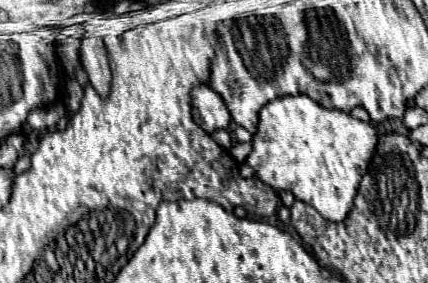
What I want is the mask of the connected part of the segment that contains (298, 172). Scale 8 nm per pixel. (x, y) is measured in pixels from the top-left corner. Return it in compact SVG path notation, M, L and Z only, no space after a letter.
M300 94L300 96L284 96L268 102L260 110L258 118L258 130L252 140L252 152L246 158L246 162L254 168L258 180L274 188L276 192L292 192L296 200L302 200L310 206L314 206L322 218L340 222L350 212L354 204L354 196L358 192L358 184L368 168L368 162L372 158L372 152L376 150L378 132L362 122L352 118L346 112L340 110L326 110L324 106L316 104L312 98Z

